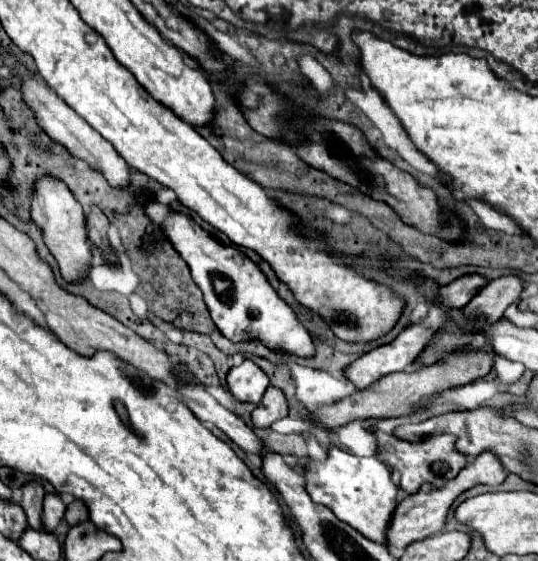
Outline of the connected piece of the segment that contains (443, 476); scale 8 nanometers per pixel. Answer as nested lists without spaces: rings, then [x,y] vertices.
[[[376,431],[376,439],[378,439],[378,459],[384,461],[390,469],[400,473],[400,489],[408,493],[416,493],[422,483],[432,483],[436,487],[442,487],[444,481],[450,481],[460,473],[460,469],[466,465],[468,459],[464,453],[456,449],[454,435],[430,435],[428,439],[410,443],[396,437],[394,433]]]

